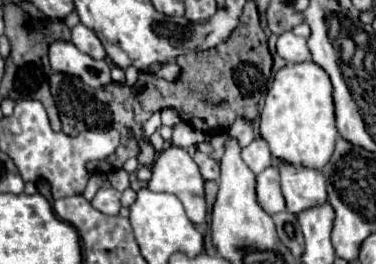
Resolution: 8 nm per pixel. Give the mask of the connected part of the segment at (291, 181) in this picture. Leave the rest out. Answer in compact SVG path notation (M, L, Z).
M279 159L275 161L275 165L281 175L283 197L287 201L289 213L299 213L327 201L325 177L321 175L319 169L293 167L291 163Z

